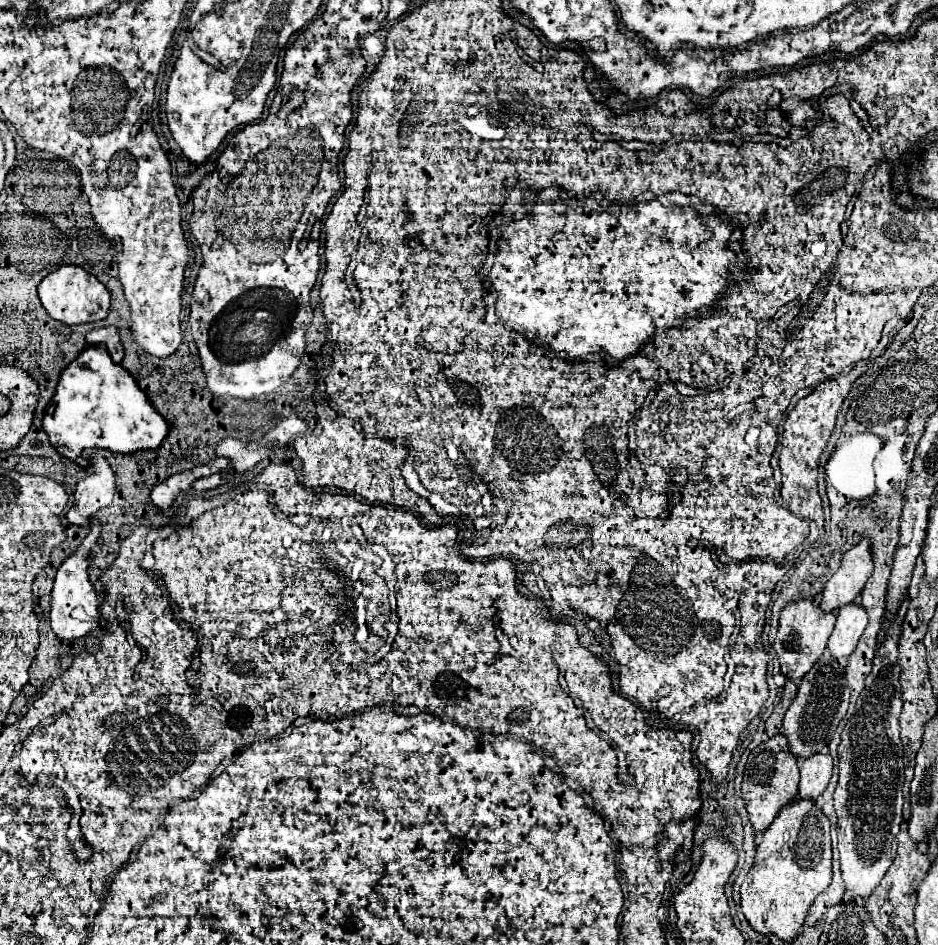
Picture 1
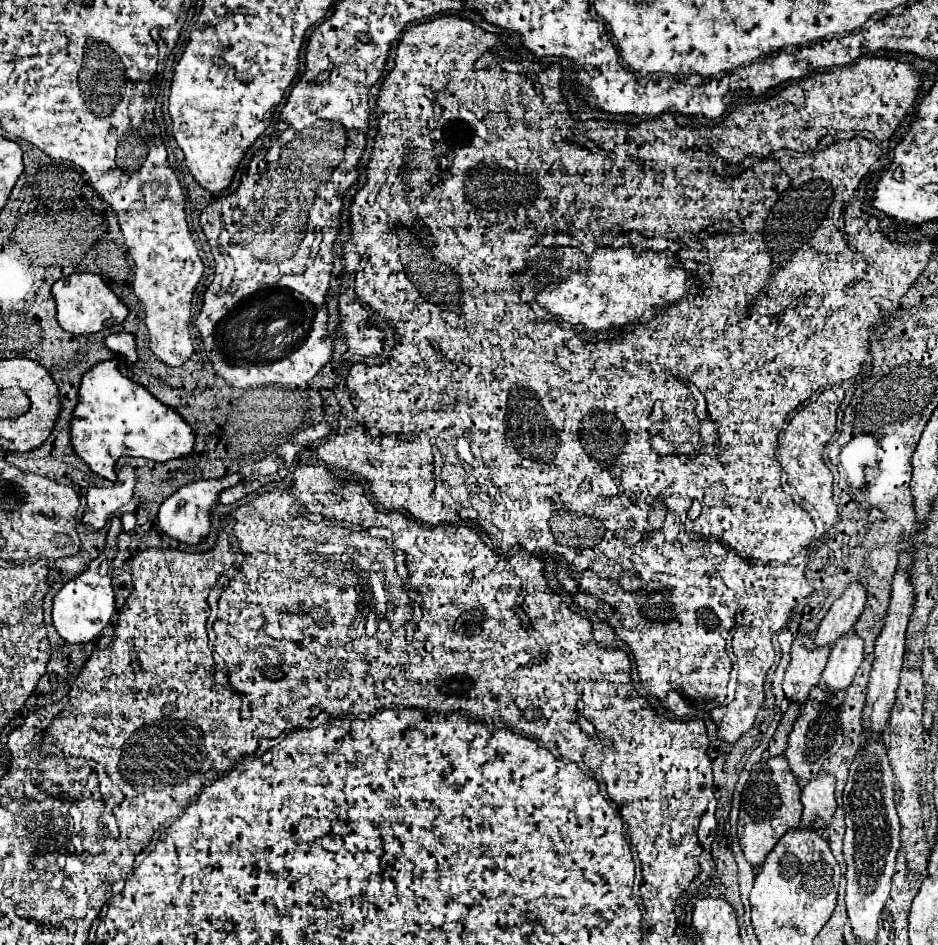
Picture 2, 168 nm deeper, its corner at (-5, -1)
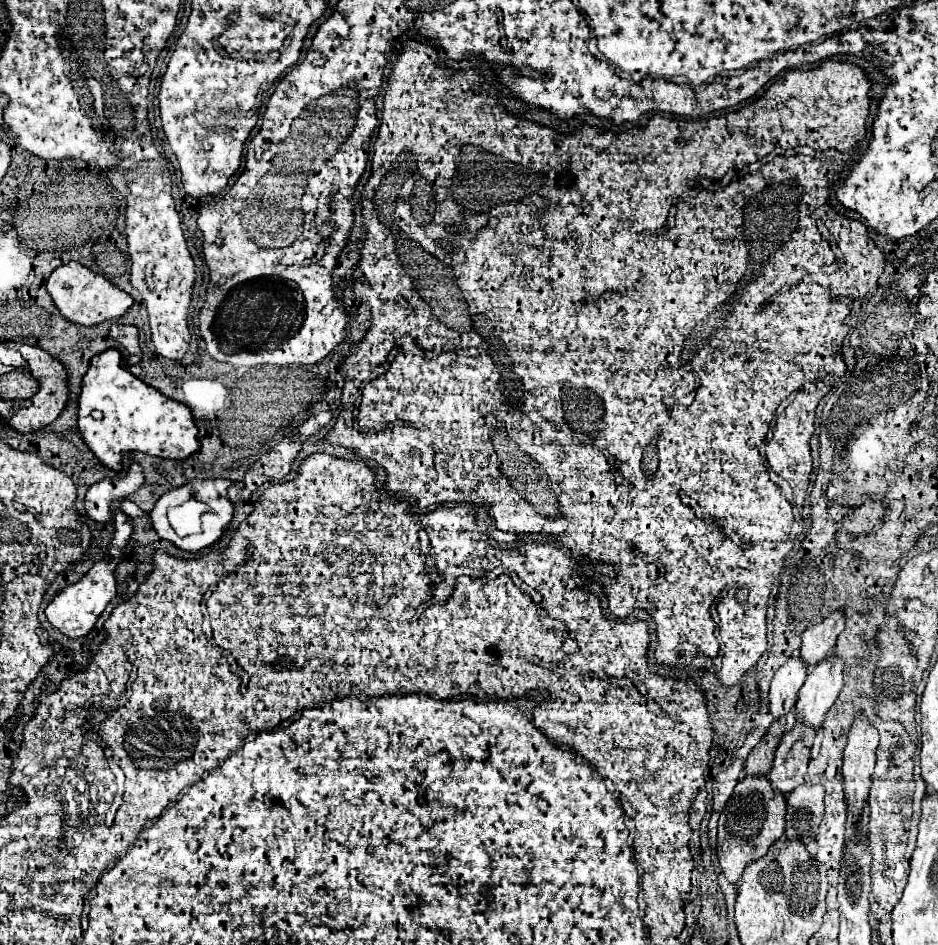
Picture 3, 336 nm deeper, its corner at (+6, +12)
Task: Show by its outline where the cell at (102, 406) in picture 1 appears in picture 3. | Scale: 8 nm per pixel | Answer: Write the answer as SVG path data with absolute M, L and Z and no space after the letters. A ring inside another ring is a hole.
M114 348L106 350L104 354L98 354L96 358L92 358L92 364L82 382L82 394L78 398L78 426L80 426L84 442L96 454L96 458L110 470L120 472L122 456L126 452L146 452L150 456L160 456L168 460L186 460L188 456L196 454L200 450L200 442L198 442L198 428L190 408L164 396L156 388L144 384L140 378L124 370L120 362L122 362L122 356Z

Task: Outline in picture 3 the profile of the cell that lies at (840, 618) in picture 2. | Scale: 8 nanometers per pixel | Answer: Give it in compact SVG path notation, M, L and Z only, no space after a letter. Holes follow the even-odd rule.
M840 610L830 614L820 624L810 626L802 634L802 646L800 646L800 658L806 662L806 666L820 664L834 648L836 638L842 630L844 630L844 618Z

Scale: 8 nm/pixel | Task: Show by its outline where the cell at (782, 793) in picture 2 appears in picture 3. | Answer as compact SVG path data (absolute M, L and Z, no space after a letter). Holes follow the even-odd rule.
M744 778L738 782L734 794L730 796L724 812L718 820L718 844L716 854L720 868L730 884L738 884L744 868L762 858L768 848L782 838L784 834L784 814L786 814L786 798L780 798L770 788L768 778Z

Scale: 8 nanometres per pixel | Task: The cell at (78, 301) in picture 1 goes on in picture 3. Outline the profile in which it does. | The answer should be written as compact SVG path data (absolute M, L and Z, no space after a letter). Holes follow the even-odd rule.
M68 262L56 268L46 286L48 286L50 296L54 298L54 304L64 314L64 318L68 318L70 322L82 324L82 326L96 326L104 320L120 318L134 304L130 294L126 294L124 290L114 286L110 280L106 280L100 274L94 274L92 270L88 270L86 266L78 262Z

